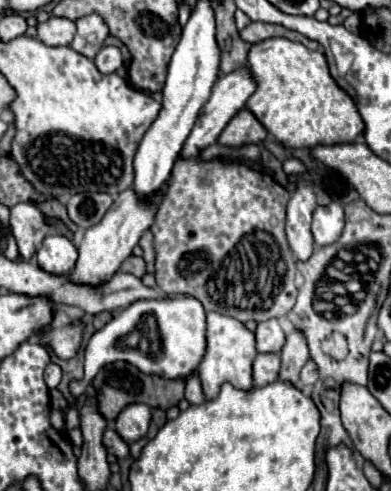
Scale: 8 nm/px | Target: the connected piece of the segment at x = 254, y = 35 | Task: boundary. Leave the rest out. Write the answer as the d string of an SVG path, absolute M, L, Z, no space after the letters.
M252 22L250 26L246 26L244 30L240 30L240 36L242 40L250 42L250 44L256 44L256 42L262 42L266 38L274 38L274 36L282 36L282 38L290 38L290 40L296 40L296 42L302 42L306 48L310 50L318 50L318 42L294 32L294 30L288 30L284 26L278 26L278 24L266 24L266 22Z

